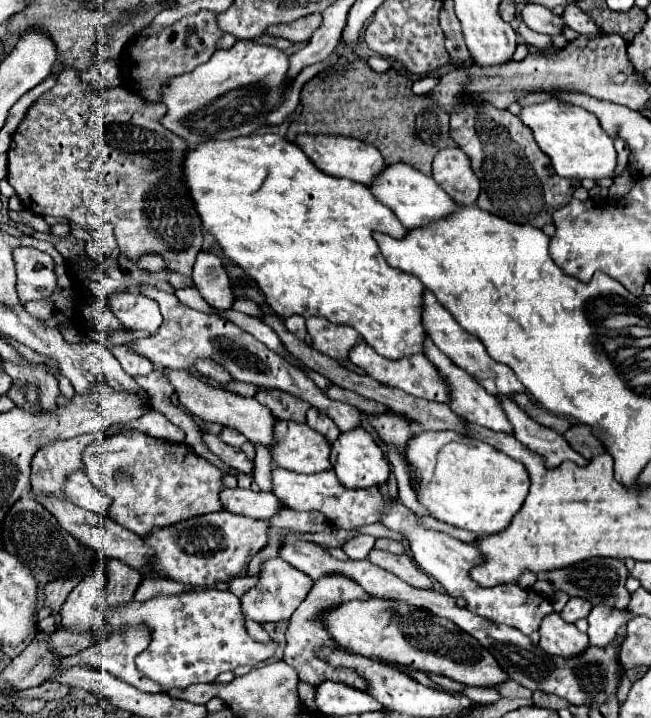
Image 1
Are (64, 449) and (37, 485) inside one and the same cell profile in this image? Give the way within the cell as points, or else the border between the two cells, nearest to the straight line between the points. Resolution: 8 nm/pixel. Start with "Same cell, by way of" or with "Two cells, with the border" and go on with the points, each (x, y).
Same cell, by way of (52, 484)

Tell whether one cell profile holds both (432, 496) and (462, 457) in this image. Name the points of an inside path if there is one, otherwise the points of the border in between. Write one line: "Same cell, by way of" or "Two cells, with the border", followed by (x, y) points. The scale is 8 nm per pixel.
Same cell, by way of (433, 496)

